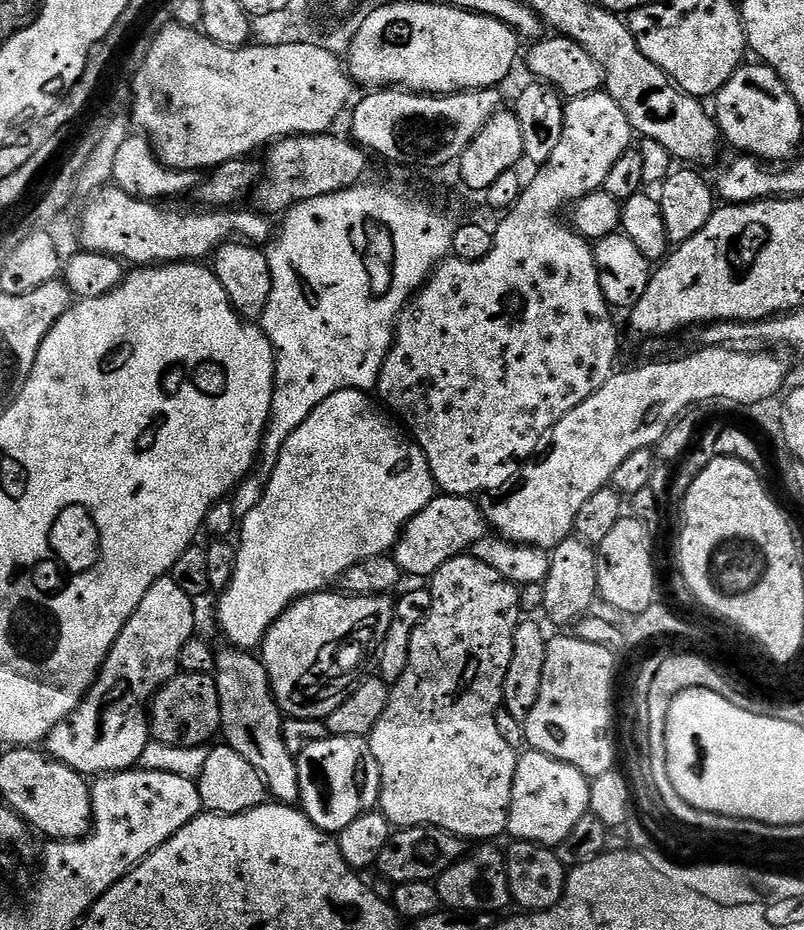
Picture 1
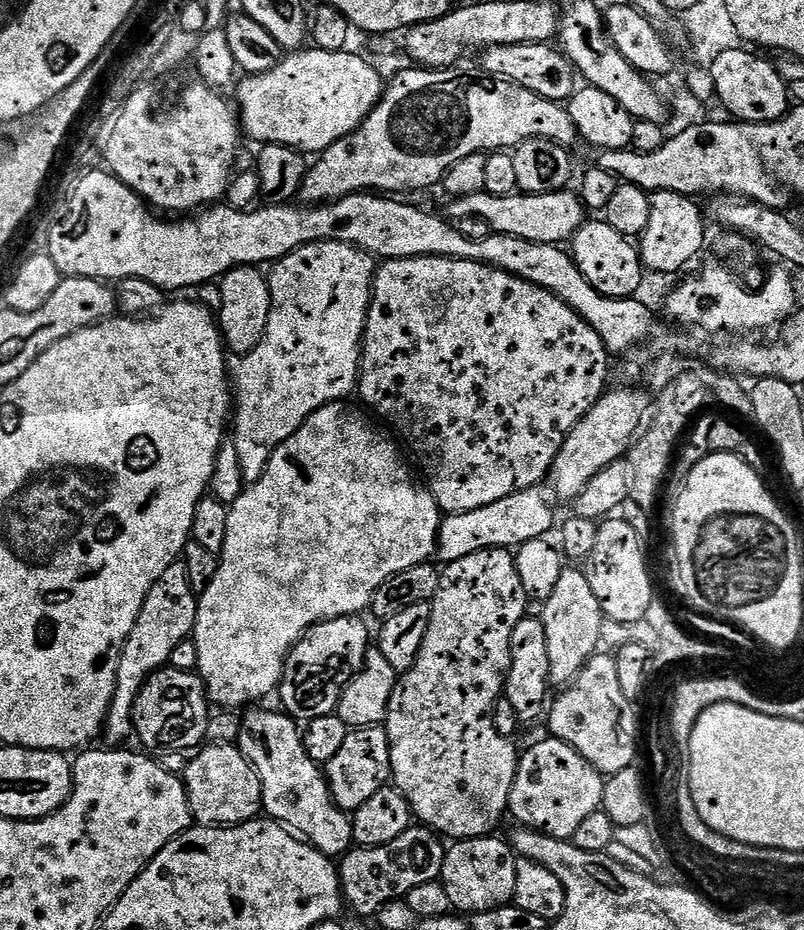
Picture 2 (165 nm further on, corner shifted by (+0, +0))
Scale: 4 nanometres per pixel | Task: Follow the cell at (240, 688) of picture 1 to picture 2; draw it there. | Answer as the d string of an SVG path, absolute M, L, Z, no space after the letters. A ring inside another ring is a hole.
M280 710L243 713L238 747L258 774L263 811L271 819L299 834L327 856L339 858L353 847L349 813L341 812L334 802L325 769L306 754L302 728L297 721Z

